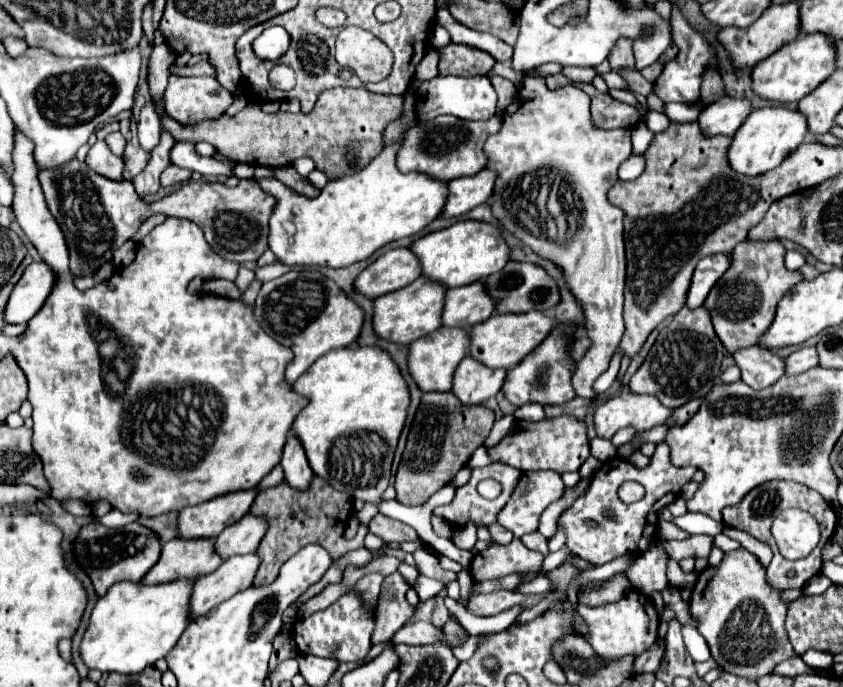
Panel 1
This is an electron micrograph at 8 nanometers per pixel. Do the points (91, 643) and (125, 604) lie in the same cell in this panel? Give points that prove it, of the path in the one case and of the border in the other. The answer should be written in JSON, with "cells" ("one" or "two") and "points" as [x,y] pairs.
{"cells":"one","points":[[93,644]]}

